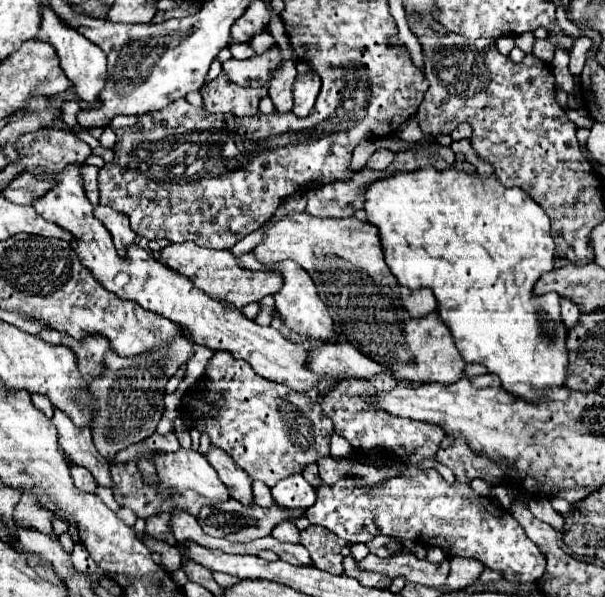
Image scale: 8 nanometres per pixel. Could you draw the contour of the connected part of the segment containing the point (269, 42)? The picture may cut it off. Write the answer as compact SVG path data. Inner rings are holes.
M263 31L263 33L253 35L253 37L249 39L249 45L253 47L253 51L255 51L255 53L263 53L265 49L269 49L269 47L273 47L273 45L275 45L275 39L271 37L271 33Z

